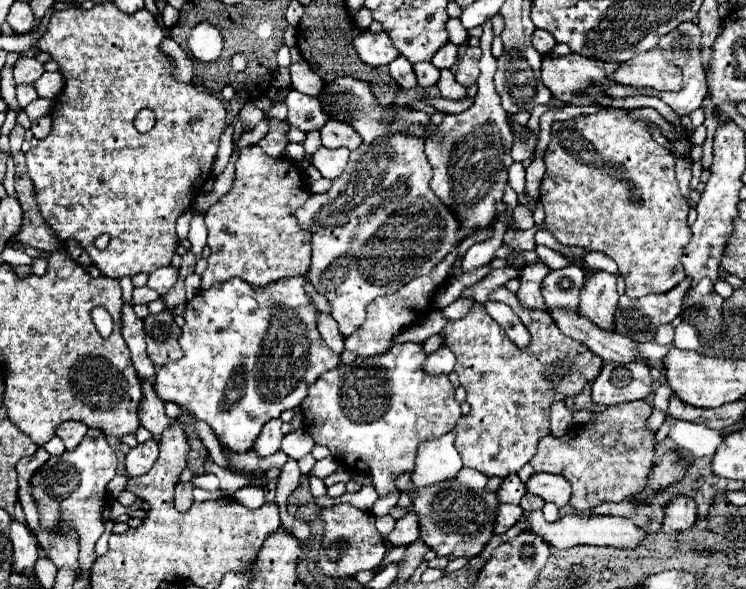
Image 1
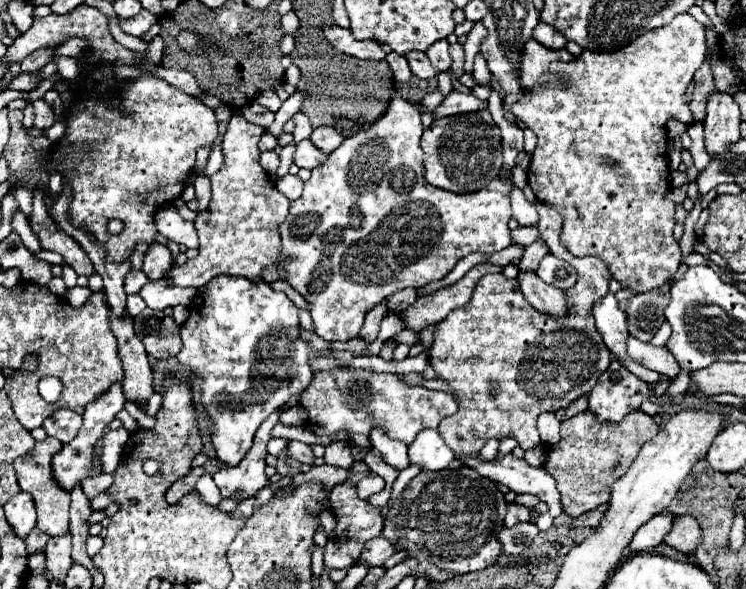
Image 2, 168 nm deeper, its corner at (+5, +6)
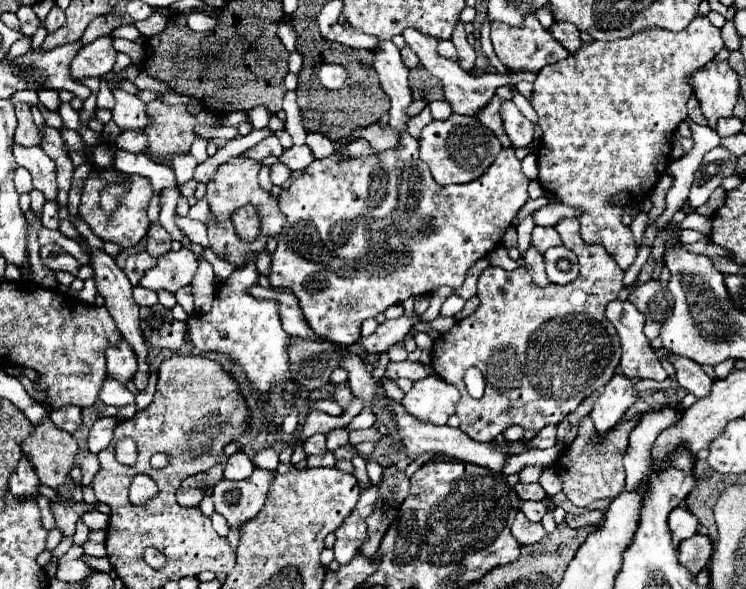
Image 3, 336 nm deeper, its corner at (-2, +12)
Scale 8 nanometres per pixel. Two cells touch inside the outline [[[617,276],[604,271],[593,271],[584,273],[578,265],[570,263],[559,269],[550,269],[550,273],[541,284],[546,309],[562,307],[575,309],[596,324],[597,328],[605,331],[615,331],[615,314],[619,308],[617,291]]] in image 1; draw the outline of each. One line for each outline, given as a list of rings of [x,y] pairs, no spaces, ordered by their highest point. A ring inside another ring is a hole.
[[[573,263],[559,269],[550,269],[541,284],[546,309],[562,307],[576,310],[585,275],[582,268]]]
[[[593,271],[585,275],[580,302],[576,309],[605,331],[615,331],[615,314],[619,308],[617,276],[604,271]]]

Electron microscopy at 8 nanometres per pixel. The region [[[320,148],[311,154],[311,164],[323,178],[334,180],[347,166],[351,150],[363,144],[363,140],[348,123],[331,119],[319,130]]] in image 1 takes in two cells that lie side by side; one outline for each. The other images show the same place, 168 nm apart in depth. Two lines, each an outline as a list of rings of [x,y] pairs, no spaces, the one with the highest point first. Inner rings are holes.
[[[331,119],[319,132],[322,146],[328,149],[348,148],[351,151],[363,144],[360,134],[348,123],[339,120]]]
[[[320,146],[314,154],[311,154],[311,164],[322,174],[323,178],[331,181],[344,172],[350,152],[348,148],[328,149],[325,146]]]

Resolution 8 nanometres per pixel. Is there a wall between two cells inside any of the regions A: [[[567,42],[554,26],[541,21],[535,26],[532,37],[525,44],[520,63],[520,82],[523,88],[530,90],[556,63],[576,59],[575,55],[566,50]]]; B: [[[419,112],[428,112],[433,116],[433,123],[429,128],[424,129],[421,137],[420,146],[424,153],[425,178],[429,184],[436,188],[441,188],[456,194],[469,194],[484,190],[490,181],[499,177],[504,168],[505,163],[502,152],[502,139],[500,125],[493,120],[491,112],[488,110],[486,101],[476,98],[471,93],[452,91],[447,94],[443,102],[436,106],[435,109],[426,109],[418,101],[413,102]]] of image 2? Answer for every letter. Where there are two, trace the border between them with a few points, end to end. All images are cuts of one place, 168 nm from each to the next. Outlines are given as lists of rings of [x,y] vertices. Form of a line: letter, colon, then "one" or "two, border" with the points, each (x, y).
A: two, border (531, 37), (550, 48), (565, 48)
B: two, border (487, 108), (460, 111), (433, 121)

